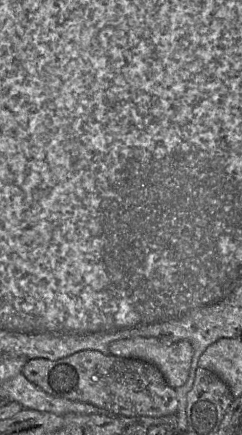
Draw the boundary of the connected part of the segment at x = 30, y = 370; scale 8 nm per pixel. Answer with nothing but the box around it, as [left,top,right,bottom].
[22,350,178,417]

